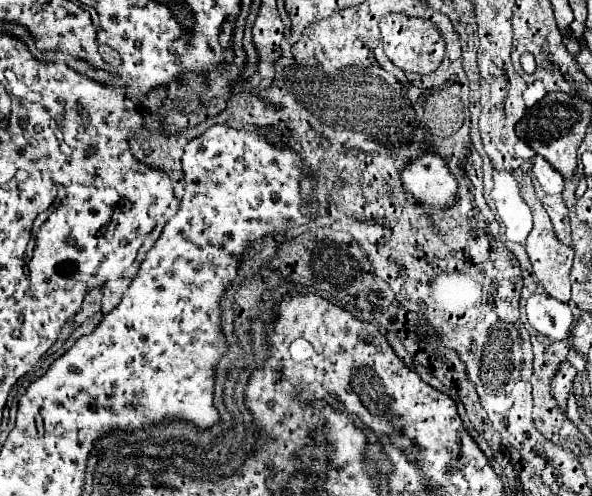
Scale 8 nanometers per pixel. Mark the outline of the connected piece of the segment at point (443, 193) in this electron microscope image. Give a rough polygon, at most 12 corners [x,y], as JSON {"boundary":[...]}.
{"boundary":[[439,152],[401,170],[401,188],[431,216],[455,204],[457,178]]}

